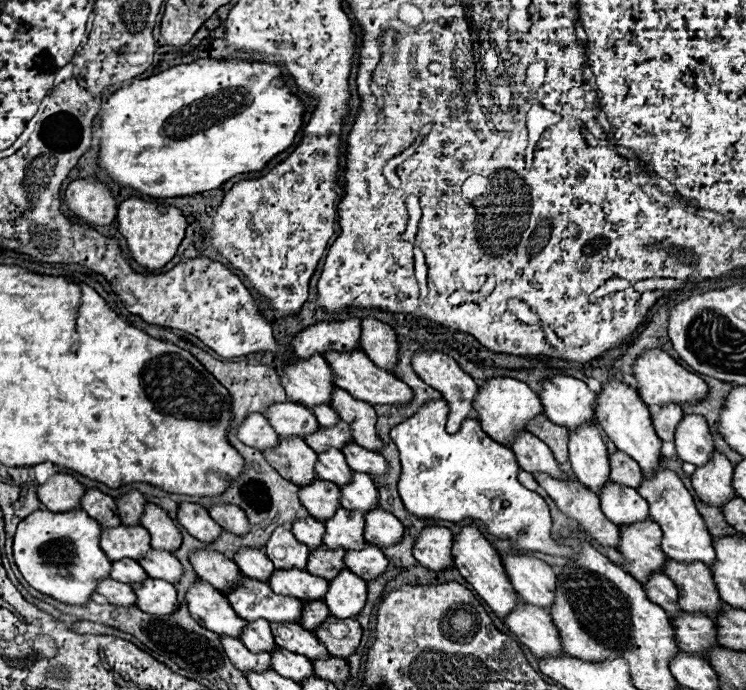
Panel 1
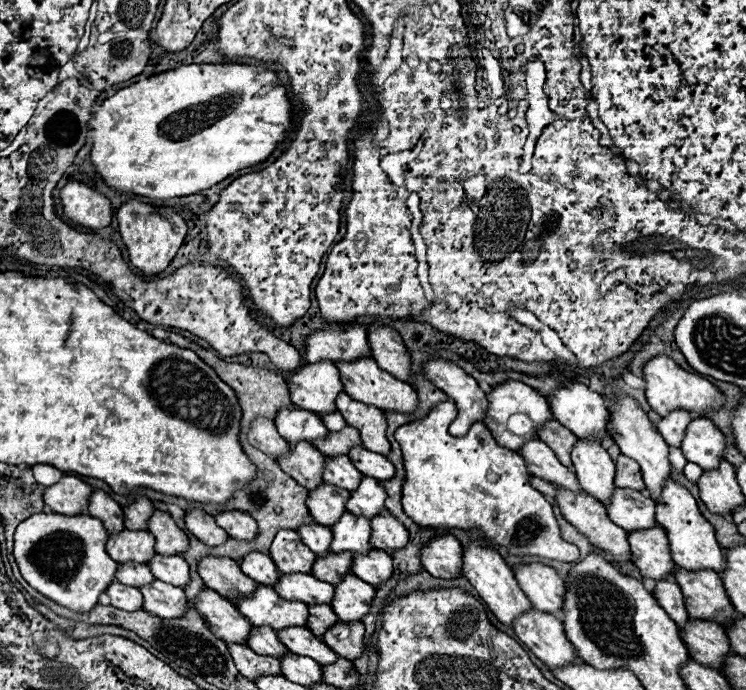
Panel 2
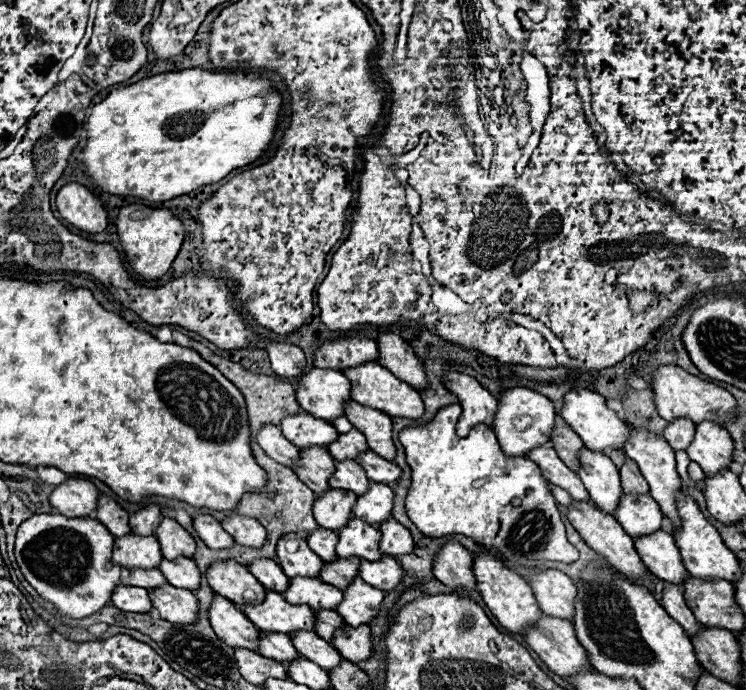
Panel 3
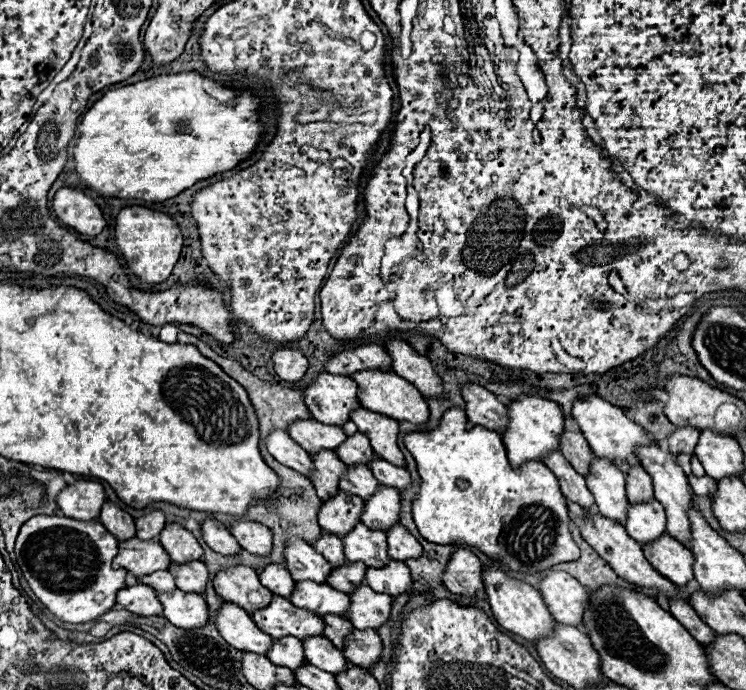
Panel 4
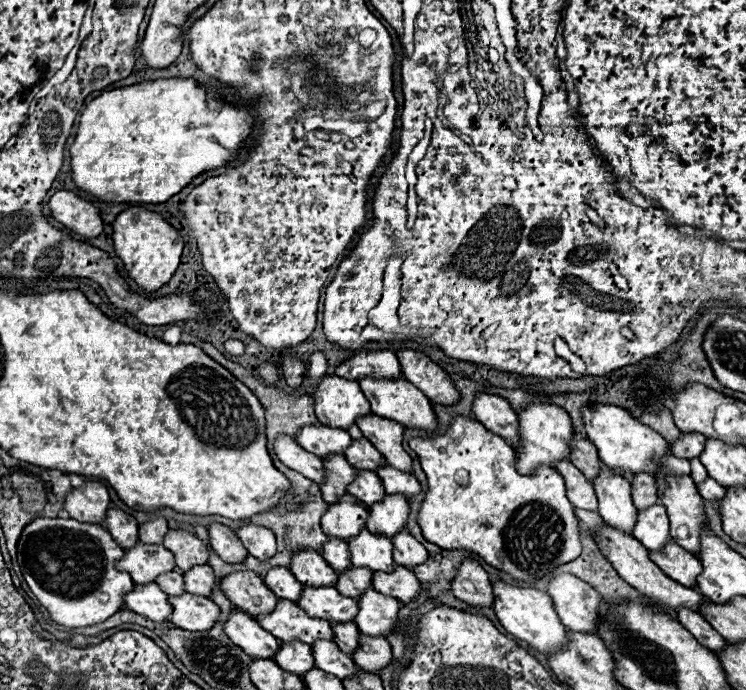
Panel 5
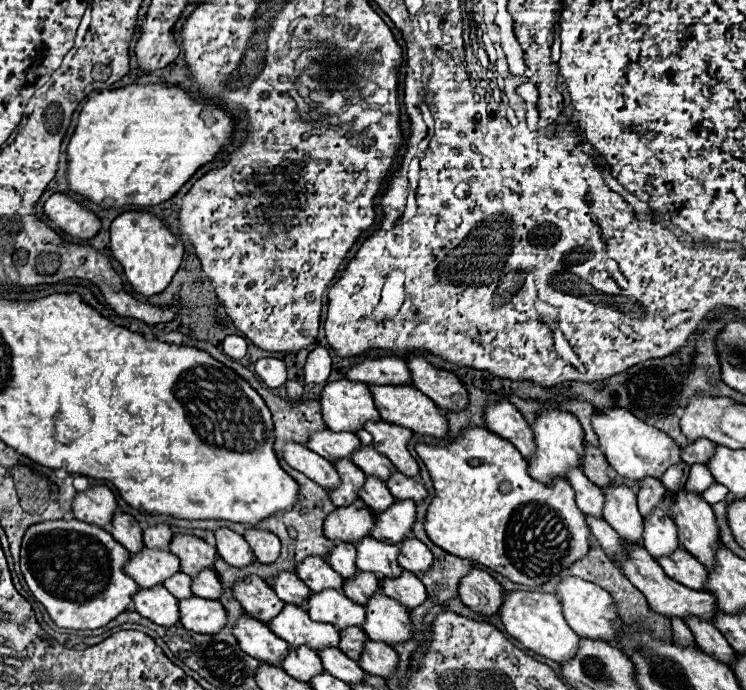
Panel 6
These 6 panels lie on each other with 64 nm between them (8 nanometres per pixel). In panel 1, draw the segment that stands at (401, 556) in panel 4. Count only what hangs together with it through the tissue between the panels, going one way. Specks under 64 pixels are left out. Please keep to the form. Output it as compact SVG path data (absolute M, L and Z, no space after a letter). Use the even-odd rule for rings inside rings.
M380 506L370 512L364 512L364 524L366 524L364 526L366 542L380 548L396 544L404 534L400 520L396 520L390 512L386 512Z

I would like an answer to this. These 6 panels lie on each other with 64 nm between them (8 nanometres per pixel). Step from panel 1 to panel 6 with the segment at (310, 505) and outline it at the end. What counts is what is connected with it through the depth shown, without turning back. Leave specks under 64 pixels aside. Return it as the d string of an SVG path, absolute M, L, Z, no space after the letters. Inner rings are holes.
M362 500L352 502L350 506L340 506L334 512L330 512L324 520L324 536L334 540L334 542L358 542L362 536L370 536L370 528L374 526L374 510L366 508Z

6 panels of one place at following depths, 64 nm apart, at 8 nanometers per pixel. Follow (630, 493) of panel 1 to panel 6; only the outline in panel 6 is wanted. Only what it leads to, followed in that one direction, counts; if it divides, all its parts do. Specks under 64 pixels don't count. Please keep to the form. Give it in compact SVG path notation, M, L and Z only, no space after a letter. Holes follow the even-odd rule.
M654 508L648 516L644 516L642 544L654 558L668 556L680 546L676 526L662 508Z

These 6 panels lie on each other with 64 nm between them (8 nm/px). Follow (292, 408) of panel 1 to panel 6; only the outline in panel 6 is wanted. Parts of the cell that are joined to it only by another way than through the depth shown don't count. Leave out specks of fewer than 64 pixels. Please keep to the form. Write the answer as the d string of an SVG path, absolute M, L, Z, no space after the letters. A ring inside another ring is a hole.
M320 430L312 432L306 448L320 454L322 458L334 462L338 458L348 458L350 452L360 448L360 440L352 432L332 432L332 430Z

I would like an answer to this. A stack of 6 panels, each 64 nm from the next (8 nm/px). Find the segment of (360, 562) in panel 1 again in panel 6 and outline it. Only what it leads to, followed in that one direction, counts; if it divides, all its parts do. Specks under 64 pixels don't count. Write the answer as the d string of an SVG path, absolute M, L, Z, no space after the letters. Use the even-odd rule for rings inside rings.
M402 572L396 578L380 578L380 588L386 596L398 600L406 608L416 608L426 600L426 588L416 574Z

